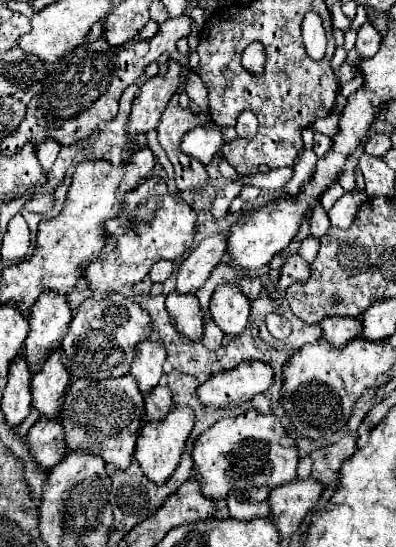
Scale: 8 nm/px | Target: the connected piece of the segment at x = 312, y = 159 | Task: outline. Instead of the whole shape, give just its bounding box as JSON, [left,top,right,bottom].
[282,150,316,198]

